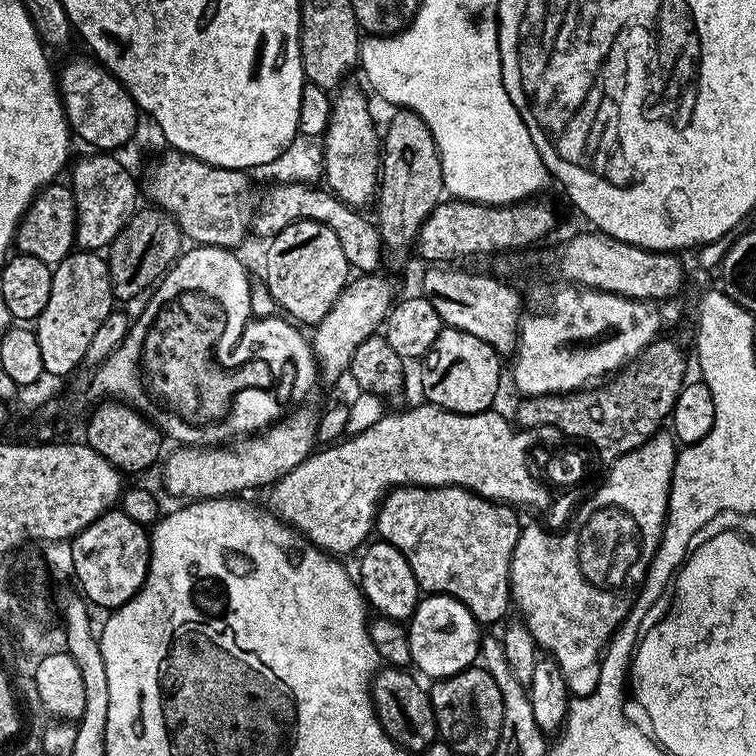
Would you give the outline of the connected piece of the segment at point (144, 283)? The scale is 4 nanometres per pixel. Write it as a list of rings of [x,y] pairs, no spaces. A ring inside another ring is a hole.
[[[141,207],[128,219],[124,229],[113,238],[106,249],[108,277],[112,295],[117,301],[132,300],[140,295],[143,297],[176,263],[182,252],[182,233],[176,224],[176,218],[158,207],[147,207]]]

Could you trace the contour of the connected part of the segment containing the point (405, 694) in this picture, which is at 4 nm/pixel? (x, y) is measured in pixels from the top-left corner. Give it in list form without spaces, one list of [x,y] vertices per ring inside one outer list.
[[[387,666],[381,667],[372,677],[372,706],[384,733],[409,754],[423,754],[438,740],[432,702],[426,688],[419,682],[411,671]]]

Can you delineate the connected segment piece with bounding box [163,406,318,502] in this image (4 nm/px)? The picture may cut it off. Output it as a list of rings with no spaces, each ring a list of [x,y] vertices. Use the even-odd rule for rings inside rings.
[[[300,406],[291,414],[285,415],[283,419],[264,429],[262,434],[253,434],[237,439],[231,446],[180,446],[163,461],[164,464],[164,488],[172,496],[188,496],[189,501],[215,500],[227,497],[229,494],[244,494],[247,488],[260,488],[263,484],[275,485],[294,466],[298,466],[304,459],[311,456],[317,447],[316,422],[318,416],[311,412],[308,406]]]

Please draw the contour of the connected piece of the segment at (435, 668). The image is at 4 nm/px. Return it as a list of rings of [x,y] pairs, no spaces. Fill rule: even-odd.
[[[425,595],[417,604],[406,627],[410,638],[412,664],[421,677],[443,678],[464,672],[473,667],[481,655],[481,629],[466,605],[458,602],[453,596]]]

